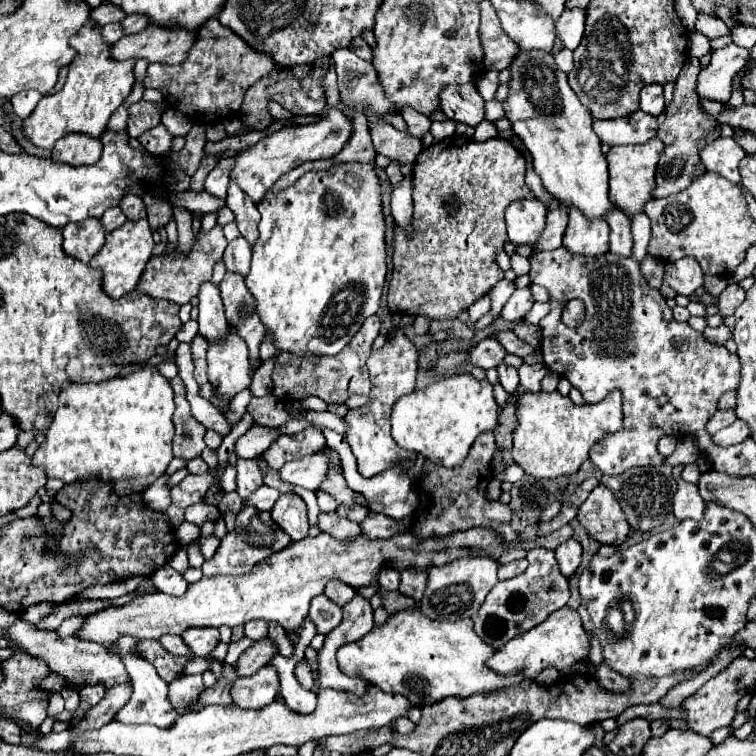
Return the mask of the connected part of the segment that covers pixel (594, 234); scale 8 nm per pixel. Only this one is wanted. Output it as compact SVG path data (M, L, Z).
M579 208L569 210L569 226L563 236L563 246L573 254L599 256L609 250L609 226L605 220L587 218Z

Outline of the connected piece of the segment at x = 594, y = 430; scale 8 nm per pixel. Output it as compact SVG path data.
M613 390L597 404L575 406L569 396L555 392L523 392L517 404L517 428L513 434L513 460L535 478L573 474L589 458L591 446L607 432L623 428L621 390Z

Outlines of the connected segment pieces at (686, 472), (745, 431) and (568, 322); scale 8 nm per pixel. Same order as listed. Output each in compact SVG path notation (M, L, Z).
M687 464L683 468L683 472L681 472L681 478L685 482L691 482L691 484L697 484L699 482L699 476L701 476L701 472L699 472L699 466L697 464Z
M737 420L735 424L719 430L719 432L713 436L715 446L723 446L723 448L733 446L733 444L739 444L739 442L743 442L745 438L749 438L749 428L743 424L743 420Z
M571 300L565 310L563 310L563 322L565 326L569 328L577 328L583 324L583 318L585 318L585 306L581 300Z

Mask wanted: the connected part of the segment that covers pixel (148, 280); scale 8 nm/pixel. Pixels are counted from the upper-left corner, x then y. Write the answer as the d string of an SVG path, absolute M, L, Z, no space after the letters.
M217 224L209 232L197 232L195 234L195 244L191 246L189 252L175 250L173 254L161 254L153 256L147 262L147 268L137 284L137 290L143 294L149 294L153 298L163 298L175 304L187 304L193 296L199 294L201 282L209 282L213 274L213 266L223 258L223 252L227 248L227 240L223 236L223 228Z

